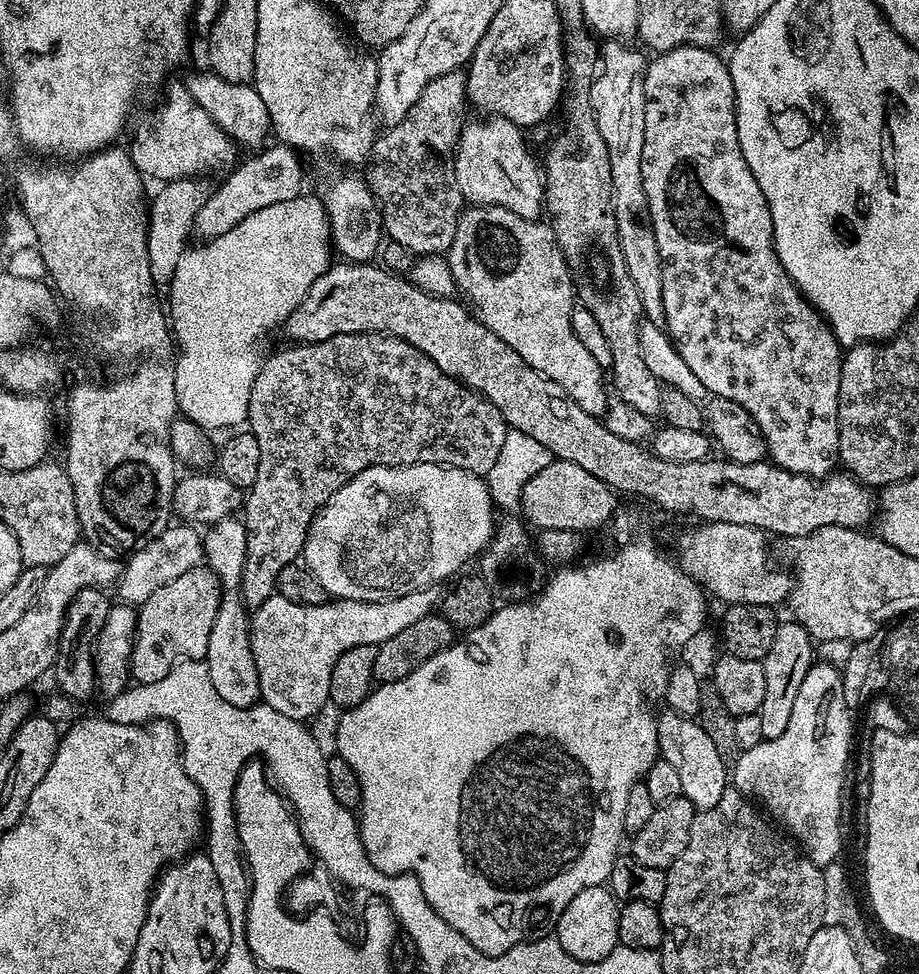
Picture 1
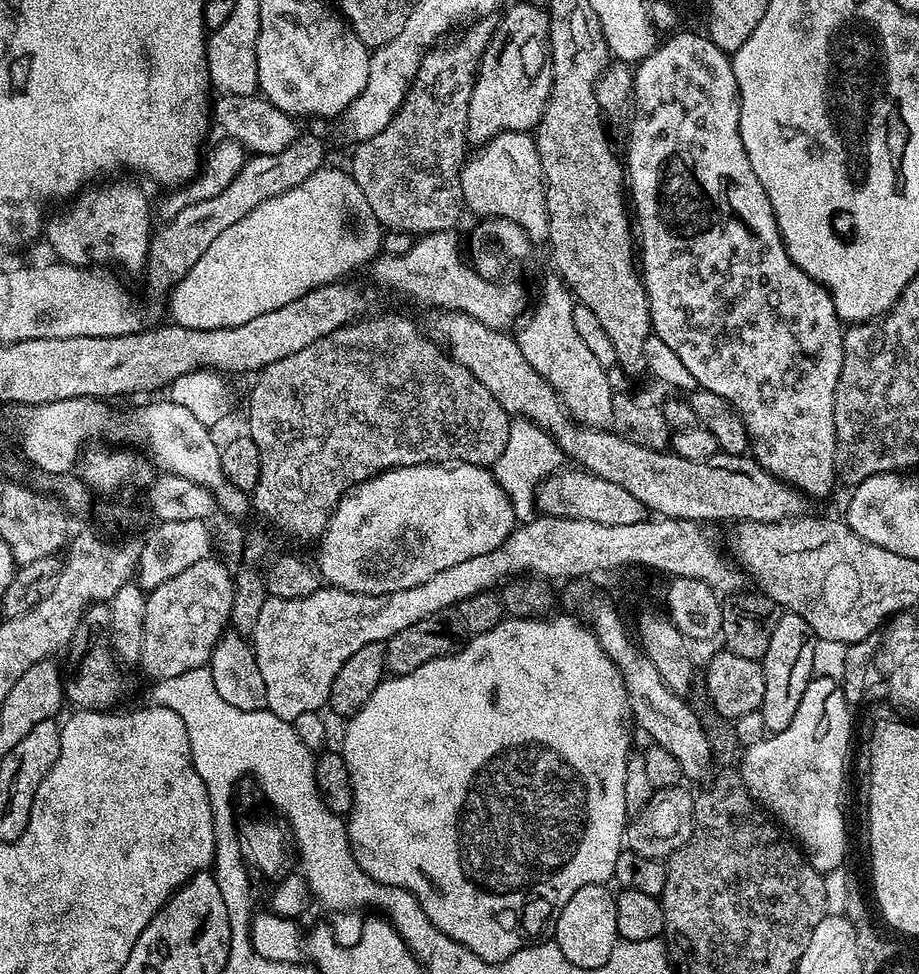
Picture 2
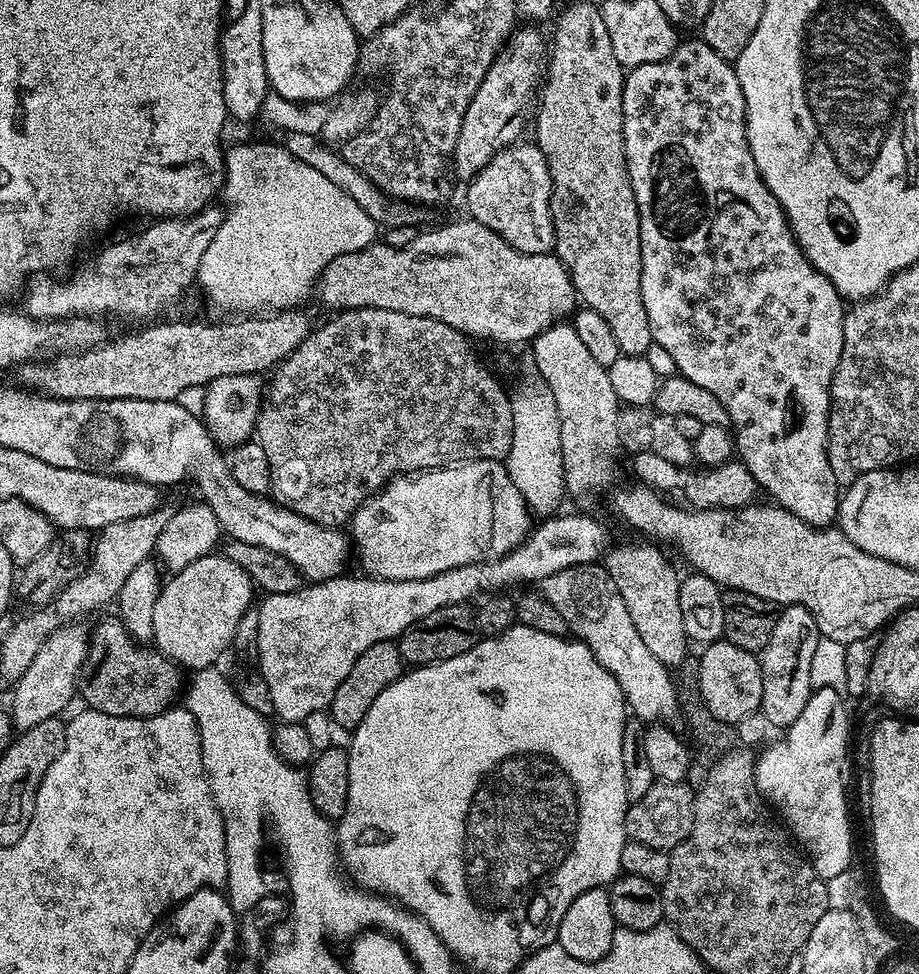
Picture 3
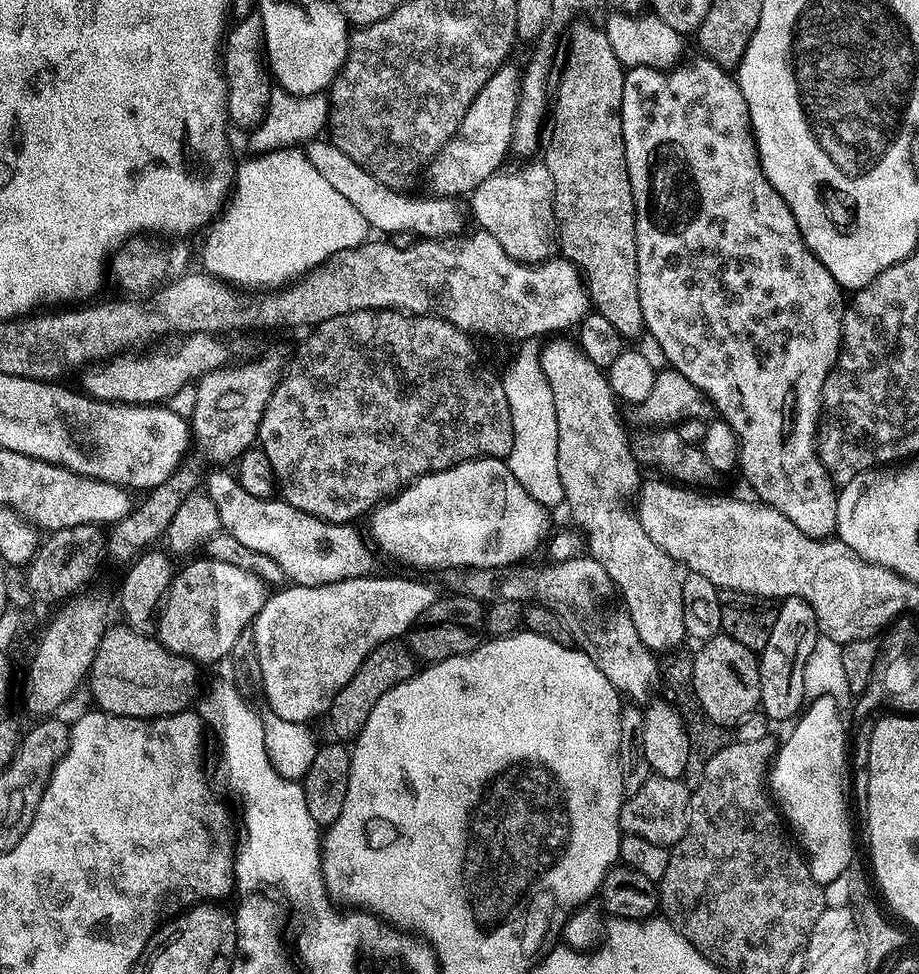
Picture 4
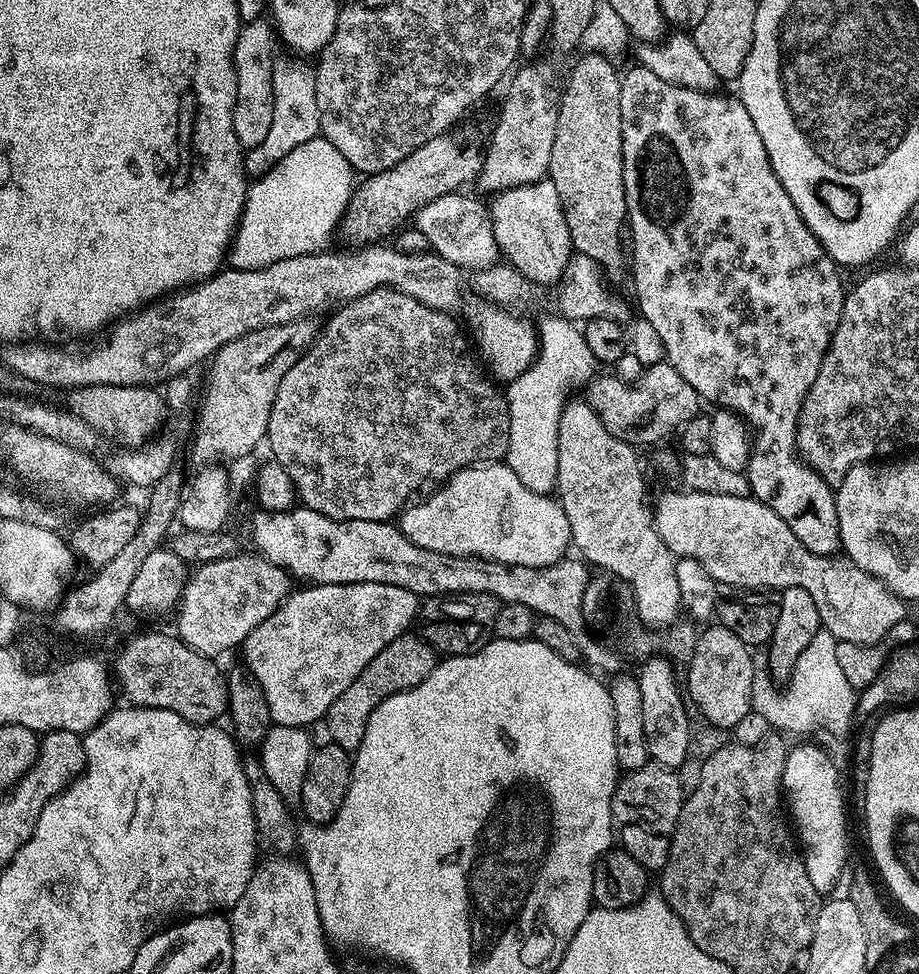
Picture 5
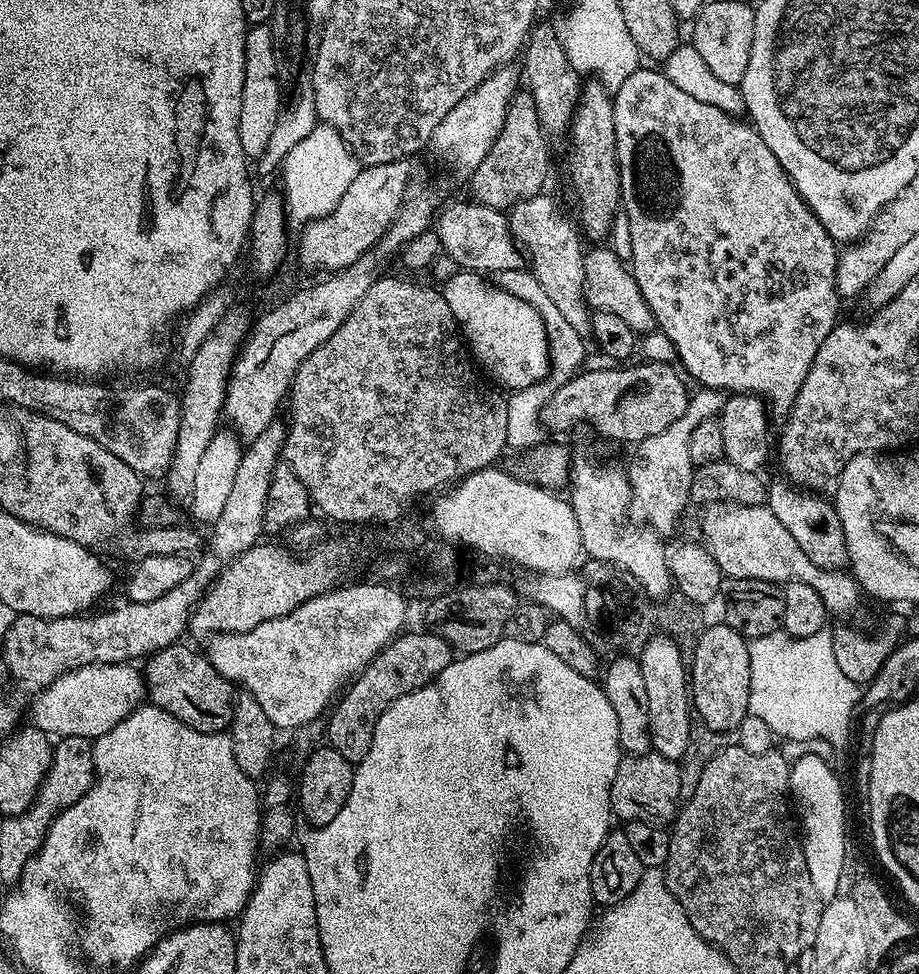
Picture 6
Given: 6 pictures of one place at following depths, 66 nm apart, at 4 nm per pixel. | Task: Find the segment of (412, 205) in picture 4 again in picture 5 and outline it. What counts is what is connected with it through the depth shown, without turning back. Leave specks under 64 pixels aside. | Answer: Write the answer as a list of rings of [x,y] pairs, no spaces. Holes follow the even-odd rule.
[[[448,192],[426,203],[414,214],[414,226],[426,235],[429,247],[452,265],[467,270],[483,270],[499,261],[500,251],[493,234],[491,211],[466,192]]]

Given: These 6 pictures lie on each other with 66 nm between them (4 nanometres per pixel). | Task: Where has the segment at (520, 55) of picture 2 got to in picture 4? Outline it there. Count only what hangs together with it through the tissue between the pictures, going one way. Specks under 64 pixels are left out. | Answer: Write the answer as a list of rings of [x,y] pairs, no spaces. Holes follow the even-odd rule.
[[[505,62],[486,82],[478,98],[474,98],[466,118],[462,118],[459,132],[440,147],[427,165],[428,172],[432,175],[431,191],[435,195],[467,197],[478,186],[482,186],[486,178],[501,171],[500,162],[504,154],[506,156],[509,153],[512,145],[514,114],[519,93],[520,72],[512,62]]]

